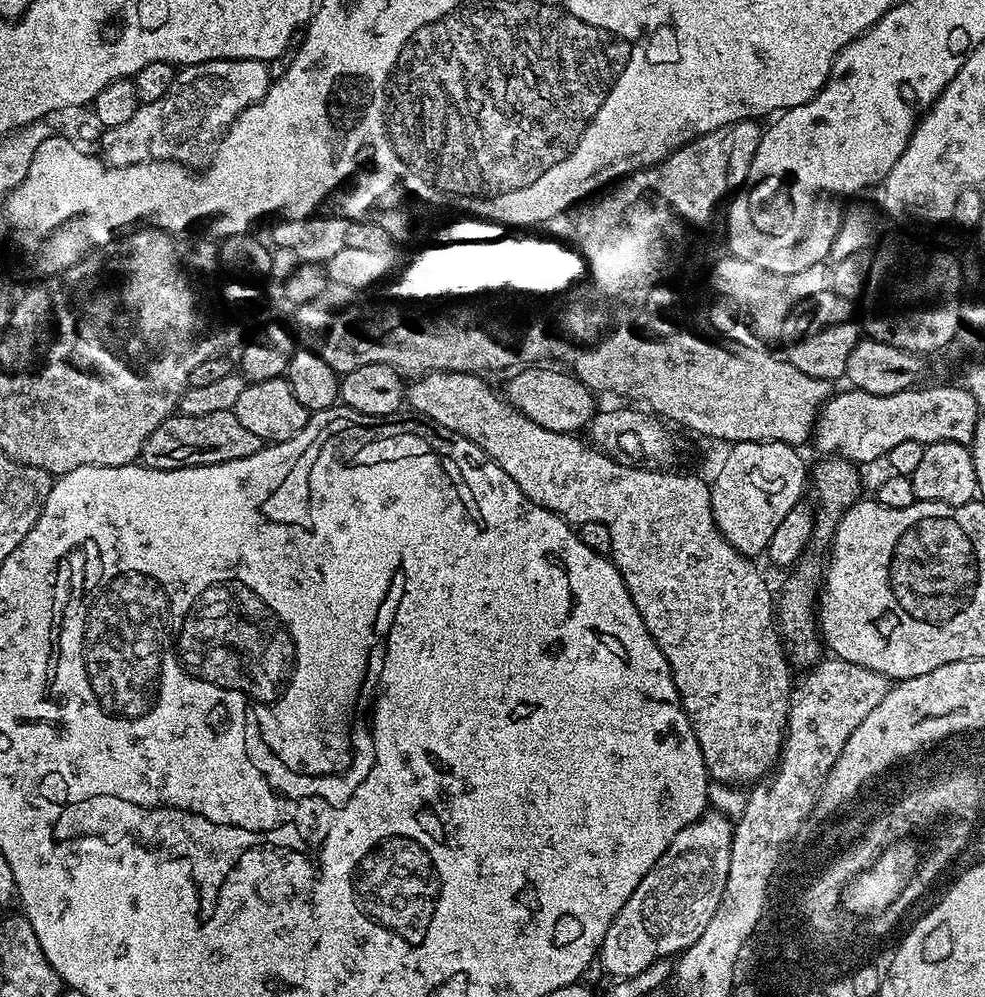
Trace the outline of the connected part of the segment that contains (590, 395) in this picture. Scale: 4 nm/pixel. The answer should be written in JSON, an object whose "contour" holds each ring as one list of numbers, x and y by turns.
{"contour":[[524,366,519,370,513,371,509,375,513,376,509,378,508,385,502,388,503,395,517,410,522,414,526,414,526,418,538,422,538,426,546,426,546,430,576,434,581,430,587,429,598,411,598,405,596,405,597,397,592,389,586,387,571,371,559,372,556,368,548,367,552,366]]}

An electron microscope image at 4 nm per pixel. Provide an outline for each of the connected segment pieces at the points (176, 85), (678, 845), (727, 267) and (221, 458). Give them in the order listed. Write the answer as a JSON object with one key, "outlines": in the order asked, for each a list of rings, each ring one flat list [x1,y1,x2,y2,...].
{"outlines":[[[211,60,181,67,162,98,140,104,122,126,105,128,99,133,99,151,104,163,114,168,134,166,147,160,175,160,185,166,199,165,196,163,200,155,219,141,238,114,264,97,273,82,273,77,268,76,268,68,262,60]],[[708,810,699,820,674,834,674,842,670,842,662,858,658,858,658,862,654,862,654,866,644,875,642,882,638,882,626,906,618,910,614,922,606,930,606,938,600,947,598,960,599,963,604,963,605,970,612,978,642,974,654,962,675,957,694,942,698,942,698,938,702,938,702,930,710,926,710,918,714,918,726,890,733,827,733,821,723,812]],[[731,254,716,264,712,272,712,292,716,297,708,304,708,324,717,337,751,348,772,346,784,332,784,323,800,307,800,303,814,294,832,291,832,264,825,262,810,266,799,274,770,274,762,266,750,266,742,258]],[[221,410,214,414,202,414,202,418,173,414,161,422,158,430,150,434,150,438,146,438,139,459,145,468,197,468,203,464,221,464,250,458,250,454,258,454,261,447,258,434,246,430,246,426,238,422,235,411]]]}

